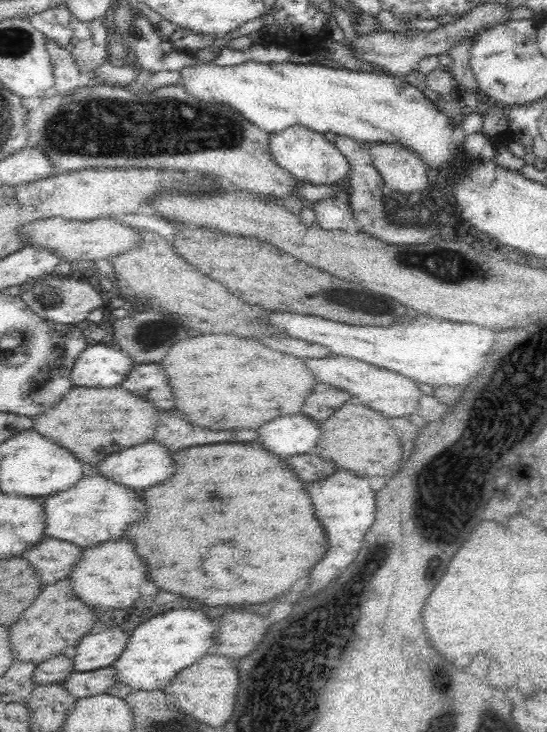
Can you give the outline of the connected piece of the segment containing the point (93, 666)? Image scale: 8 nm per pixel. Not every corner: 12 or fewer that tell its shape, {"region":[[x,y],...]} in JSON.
{"region":[[118,628],[88,634],[76,646],[73,670],[110,667],[128,636]]}

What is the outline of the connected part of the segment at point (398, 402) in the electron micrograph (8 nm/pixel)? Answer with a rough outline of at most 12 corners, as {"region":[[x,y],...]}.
{"region":[[332,354],[306,358],[318,383],[390,418],[414,414],[415,380]]}

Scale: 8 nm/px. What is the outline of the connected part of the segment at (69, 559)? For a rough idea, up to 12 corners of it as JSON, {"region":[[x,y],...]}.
{"region":[[46,538],[26,550],[42,584],[70,576],[81,548]]}

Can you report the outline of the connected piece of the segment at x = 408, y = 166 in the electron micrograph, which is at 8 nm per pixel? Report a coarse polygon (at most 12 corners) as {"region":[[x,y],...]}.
{"region":[[372,143],[369,153],[384,183],[421,192],[428,166],[398,144]]}

